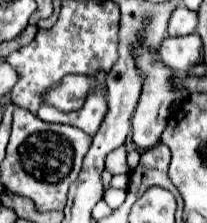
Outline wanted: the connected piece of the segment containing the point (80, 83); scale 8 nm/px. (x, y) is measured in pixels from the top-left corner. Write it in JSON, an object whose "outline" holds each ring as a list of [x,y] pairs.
{"outline":[[[68,75],[60,85],[56,85],[48,97],[46,103],[52,107],[58,107],[60,111],[76,111],[84,105],[86,97],[94,91],[96,81],[86,75]]]}

